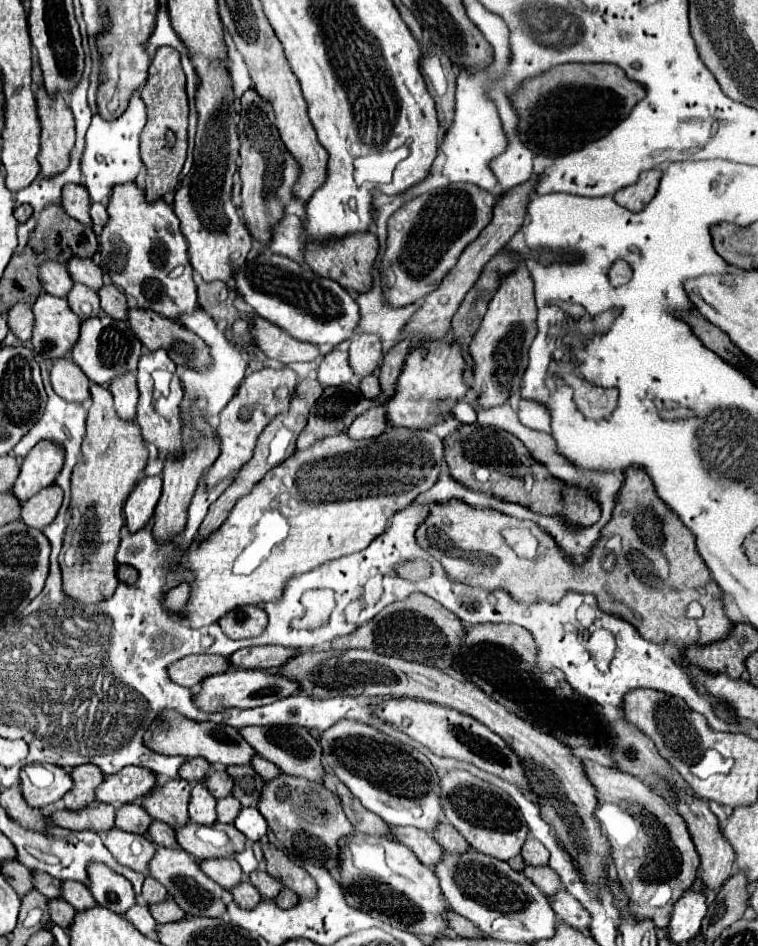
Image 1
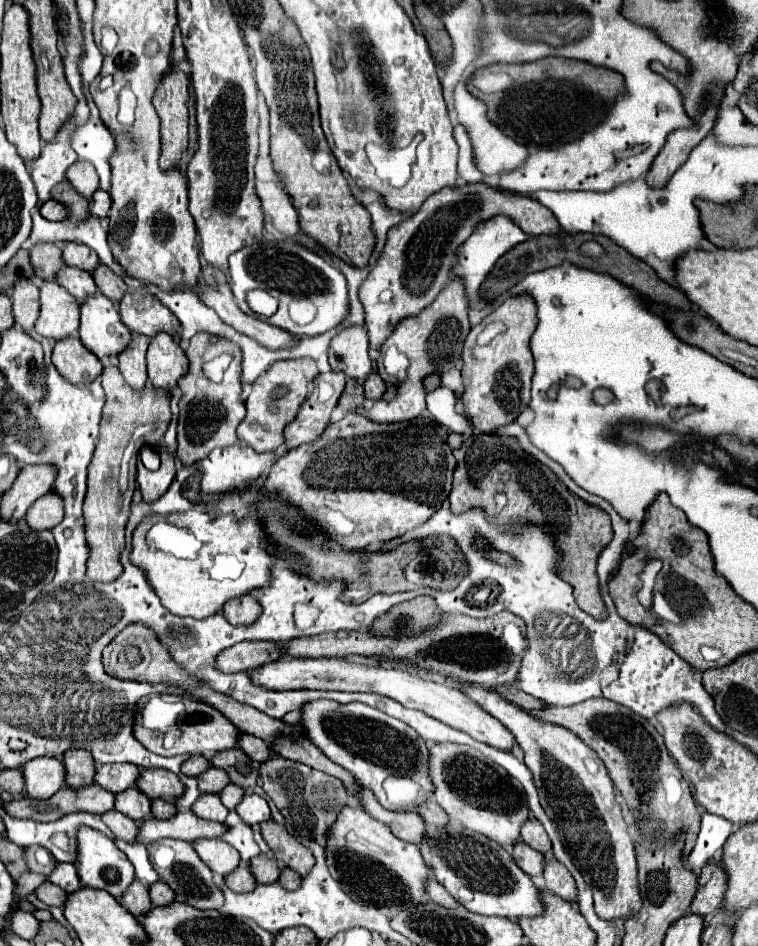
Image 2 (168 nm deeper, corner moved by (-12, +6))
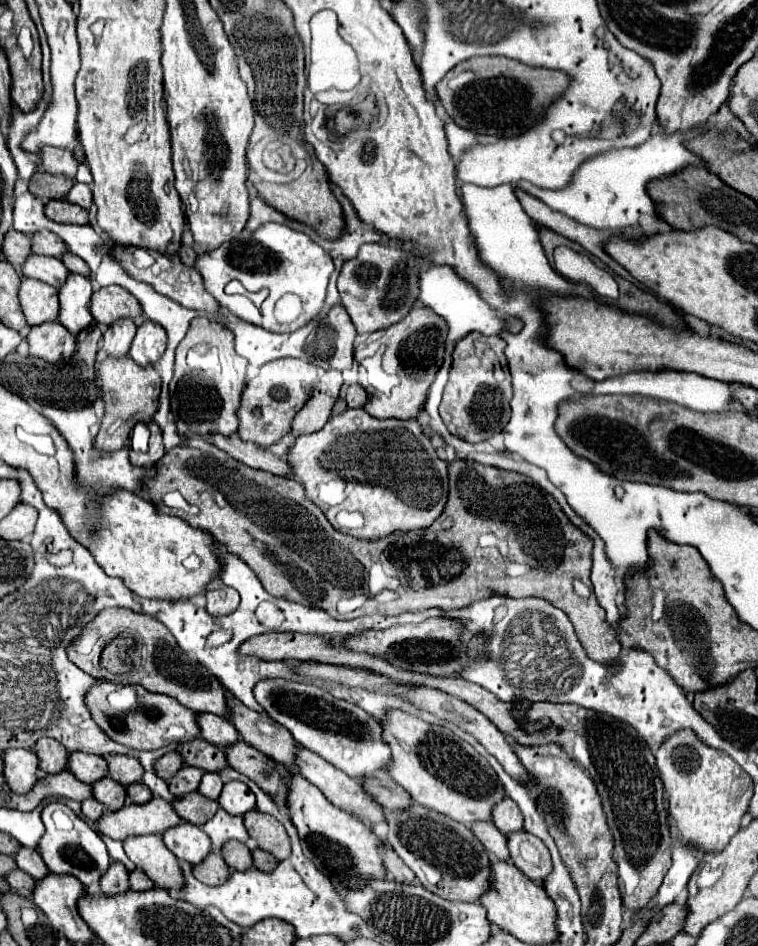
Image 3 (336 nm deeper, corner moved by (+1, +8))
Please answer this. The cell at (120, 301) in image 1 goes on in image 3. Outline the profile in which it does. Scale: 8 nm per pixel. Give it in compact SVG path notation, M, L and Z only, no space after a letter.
M64 252L60 260L64 262L64 266L66 266L66 268L68 268L70 272L76 272L76 274L84 274L86 278L90 276L90 270L86 268L86 262L84 262L82 258L78 258L76 254L70 254L70 252Z

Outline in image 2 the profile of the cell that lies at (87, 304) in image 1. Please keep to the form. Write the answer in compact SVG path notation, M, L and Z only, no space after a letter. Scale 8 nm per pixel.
M61 268L57 274L57 282L71 294L77 298L77 302L83 302L87 296L91 296L91 292L99 292L99 288L95 286L95 280L89 272L79 270L79 268Z

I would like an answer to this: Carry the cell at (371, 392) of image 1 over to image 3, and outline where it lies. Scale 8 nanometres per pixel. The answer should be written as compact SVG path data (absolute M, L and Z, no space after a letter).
M352 384L348 388L348 396L346 396L348 408L362 408L366 404L366 400L368 400L368 394L360 384Z

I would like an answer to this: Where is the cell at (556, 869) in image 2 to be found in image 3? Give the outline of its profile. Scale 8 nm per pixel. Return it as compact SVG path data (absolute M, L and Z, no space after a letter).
M524 830L512 832L506 836L506 844L510 850L510 860L518 870L522 870L532 882L542 884L542 880L552 870L550 852L544 842Z

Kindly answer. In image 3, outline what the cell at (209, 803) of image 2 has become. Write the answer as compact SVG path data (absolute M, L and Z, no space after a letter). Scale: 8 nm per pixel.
M190 792L182 798L176 798L172 806L182 820L196 824L196 826L206 824L218 810L218 802L202 798L202 794L198 794L198 792Z

